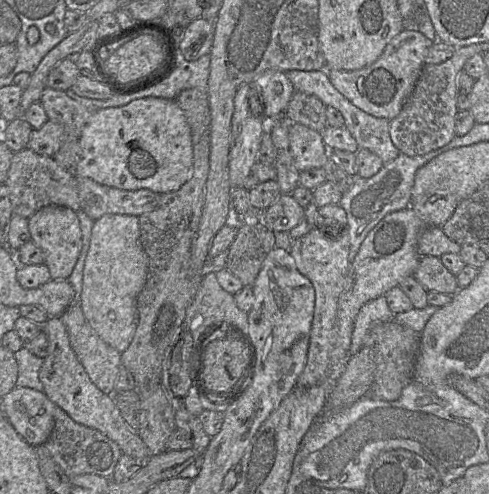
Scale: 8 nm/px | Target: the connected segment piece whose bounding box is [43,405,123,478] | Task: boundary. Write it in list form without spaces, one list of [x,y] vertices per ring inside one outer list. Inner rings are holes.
[[[57,405],[54,409],[54,428],[43,446],[69,478],[83,474],[111,478],[123,454],[120,447],[102,432],[75,422]]]

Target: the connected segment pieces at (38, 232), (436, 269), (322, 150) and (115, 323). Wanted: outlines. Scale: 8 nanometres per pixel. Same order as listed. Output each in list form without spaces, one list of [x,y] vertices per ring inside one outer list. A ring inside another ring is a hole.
[[[47,206],[28,218],[30,240],[42,251],[44,264],[53,280],[67,280],[82,248],[82,236],[77,213],[68,207]]]
[[[422,256],[413,276],[427,291],[454,295],[459,289],[456,276],[443,265],[439,257]]]
[[[301,124],[290,125],[288,150],[300,173],[323,168],[329,157],[329,150],[323,142],[322,134]]]
[[[105,214],[94,221],[85,259],[79,304],[95,332],[111,347],[124,352],[138,323],[136,300],[148,276],[147,257],[140,241],[139,217]]]

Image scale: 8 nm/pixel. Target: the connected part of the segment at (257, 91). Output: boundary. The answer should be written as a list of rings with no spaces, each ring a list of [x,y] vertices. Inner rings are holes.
[[[265,71],[257,76],[250,85],[249,96],[253,95],[253,101],[261,101],[260,95],[262,97],[263,119],[282,117],[295,92],[285,72],[281,71]]]

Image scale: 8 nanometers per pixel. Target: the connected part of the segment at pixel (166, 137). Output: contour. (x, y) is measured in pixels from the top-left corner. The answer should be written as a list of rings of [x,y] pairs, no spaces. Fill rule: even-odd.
[[[145,97],[123,106],[98,109],[83,127],[80,147],[82,157],[73,174],[122,190],[149,189],[158,194],[173,192],[187,182],[193,172],[191,128],[174,99]]]

